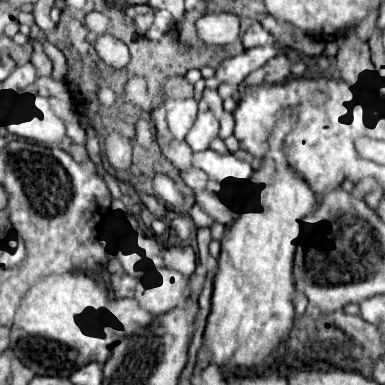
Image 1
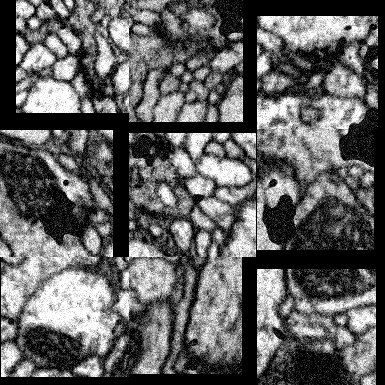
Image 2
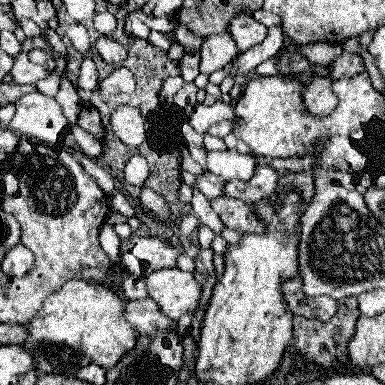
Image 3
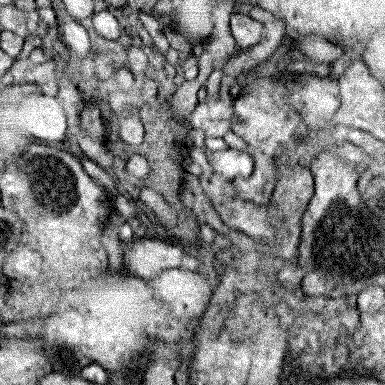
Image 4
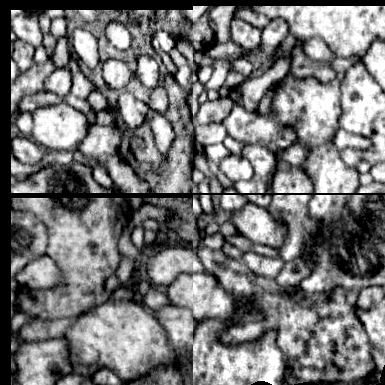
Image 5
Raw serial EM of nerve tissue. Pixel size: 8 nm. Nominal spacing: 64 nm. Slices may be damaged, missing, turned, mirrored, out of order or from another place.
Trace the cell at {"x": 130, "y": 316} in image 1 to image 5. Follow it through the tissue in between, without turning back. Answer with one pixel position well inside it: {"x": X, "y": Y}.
{"x": 185, "y": 333}

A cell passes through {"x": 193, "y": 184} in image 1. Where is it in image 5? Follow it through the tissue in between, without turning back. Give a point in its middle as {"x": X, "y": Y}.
{"x": 231, "y": 200}

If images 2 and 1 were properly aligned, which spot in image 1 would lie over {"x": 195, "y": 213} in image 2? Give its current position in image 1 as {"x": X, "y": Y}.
{"x": 197, "y": 209}

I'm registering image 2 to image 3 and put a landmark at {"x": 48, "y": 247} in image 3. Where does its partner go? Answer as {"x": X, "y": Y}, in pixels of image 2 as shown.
{"x": 32, "y": 248}

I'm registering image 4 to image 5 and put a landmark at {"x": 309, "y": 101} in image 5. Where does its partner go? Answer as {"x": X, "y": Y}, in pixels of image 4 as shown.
{"x": 309, "y": 95}

